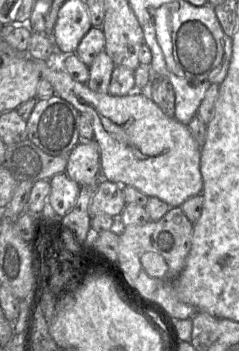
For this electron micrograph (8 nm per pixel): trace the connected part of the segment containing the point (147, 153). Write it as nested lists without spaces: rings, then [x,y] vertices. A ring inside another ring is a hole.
[[[58,63],[41,65],[41,77],[52,84],[56,96],[69,102],[80,114],[91,117],[94,140],[100,151],[101,178],[120,186],[132,186],[148,197],[164,201],[170,207],[181,207],[189,198],[202,194],[201,146],[193,138],[188,126],[165,115],[146,91],[133,91],[125,96],[98,93],[86,83],[74,80]]]

